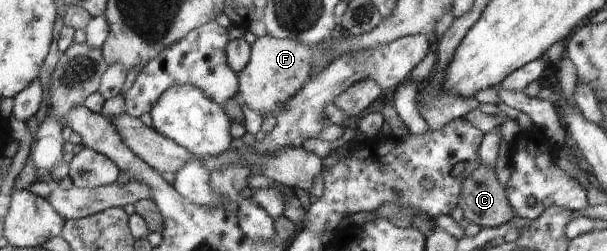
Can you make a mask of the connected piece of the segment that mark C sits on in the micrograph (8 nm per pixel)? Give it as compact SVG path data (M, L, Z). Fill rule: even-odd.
M480 161L475 172L463 182L459 197L458 206L464 218L481 229L502 226L516 216L494 168Z

